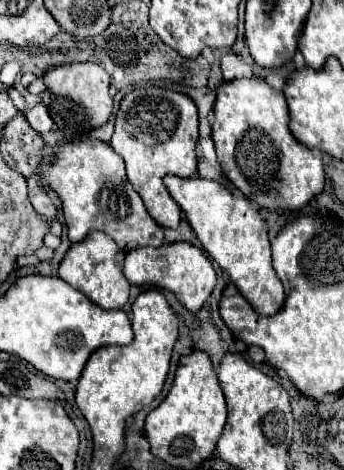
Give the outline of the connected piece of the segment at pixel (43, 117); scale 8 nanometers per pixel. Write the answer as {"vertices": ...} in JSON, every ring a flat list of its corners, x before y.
{"vertices":[[37,104,37,106,33,106,29,112,25,112,25,120,27,120,29,126,31,126,33,130,37,130,39,134,49,132,51,126,53,126,53,120,51,120,51,116,49,116,49,112,47,112,47,108,45,108,43,104]]}

